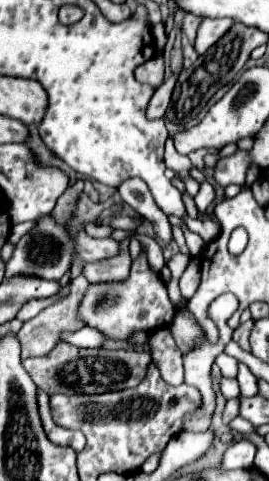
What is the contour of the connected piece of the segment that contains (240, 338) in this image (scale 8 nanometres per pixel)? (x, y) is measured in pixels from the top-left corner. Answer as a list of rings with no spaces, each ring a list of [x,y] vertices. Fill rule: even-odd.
[[[247,321],[247,323],[241,323],[235,331],[233,331],[233,341],[243,349],[243,351],[251,351],[251,347],[249,347],[249,341],[247,341],[247,333],[251,333],[251,325],[253,325],[253,321]]]

